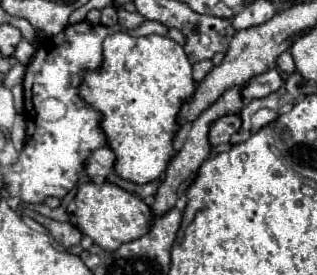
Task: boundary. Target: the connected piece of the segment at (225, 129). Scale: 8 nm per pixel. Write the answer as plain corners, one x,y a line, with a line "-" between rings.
237,114
233,116
223,116
219,118
211,130
209,130
209,142
211,146
219,146
223,142
229,142
229,138
241,128
241,118

